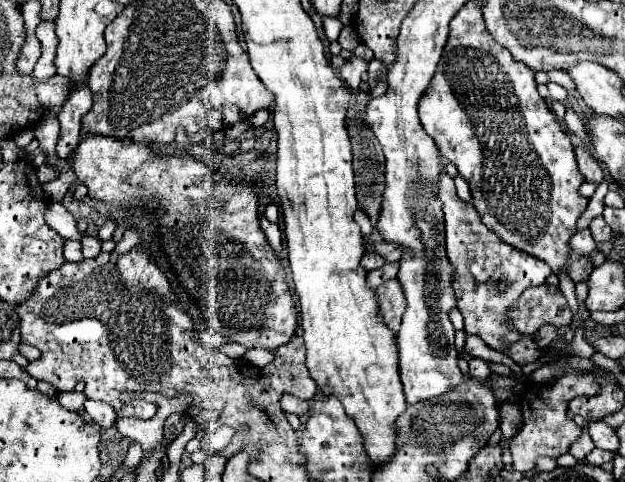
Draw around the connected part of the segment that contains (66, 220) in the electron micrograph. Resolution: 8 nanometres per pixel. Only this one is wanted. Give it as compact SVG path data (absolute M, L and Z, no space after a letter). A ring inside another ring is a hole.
M50 204L46 210L46 224L54 228L64 240L82 240L86 234L78 230L74 216L62 204Z

